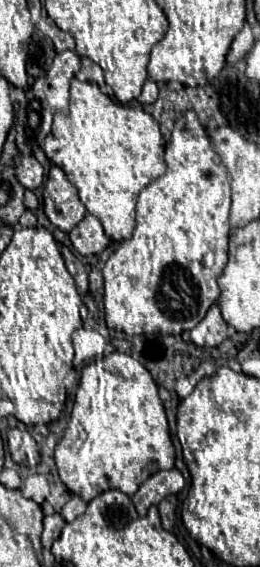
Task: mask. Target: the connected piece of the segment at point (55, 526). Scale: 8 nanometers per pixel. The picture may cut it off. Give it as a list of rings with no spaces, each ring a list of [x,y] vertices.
[[[53,513],[53,515],[47,515],[47,517],[43,519],[43,525],[45,525],[43,537],[41,537],[41,539],[43,539],[43,547],[49,549],[51,543],[59,537],[59,533],[61,533],[65,521],[63,521],[63,517],[61,517],[59,513]]]

